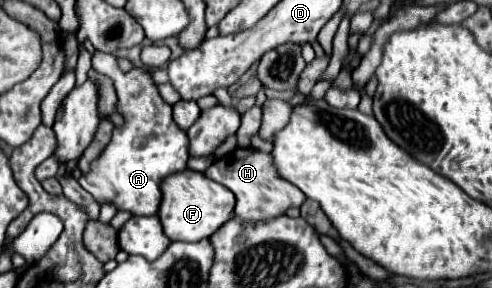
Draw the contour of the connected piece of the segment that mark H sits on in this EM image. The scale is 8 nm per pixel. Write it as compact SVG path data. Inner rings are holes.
M234 149L232 153L216 159L206 171L206 177L212 181L224 185L230 189L236 197L236 209L234 215L246 221L266 221L270 217L284 215L290 207L300 207L304 203L304 193L282 179L274 167L274 159L268 153L262 153L258 149Z

